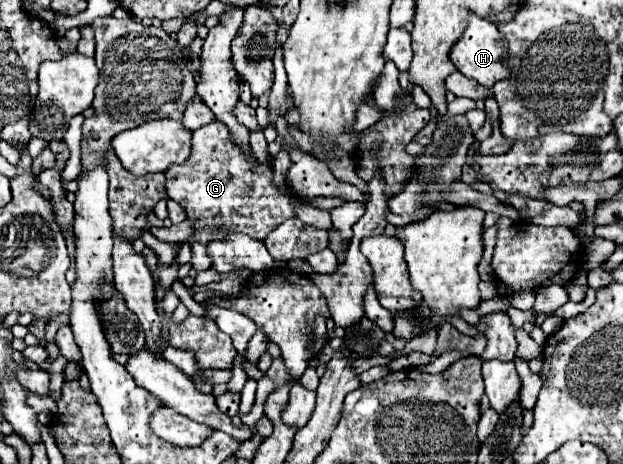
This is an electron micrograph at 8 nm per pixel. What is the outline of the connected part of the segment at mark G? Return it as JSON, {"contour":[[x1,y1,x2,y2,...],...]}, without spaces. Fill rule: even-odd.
{"contour":[[212,122,212,124,206,124,206,126,202,126,202,128,200,128,200,130,196,130,196,132,194,132,194,138,192,138,192,154,190,154,190,158,188,158,188,160,186,160,186,162,184,162,184,164,182,164,182,166,170,166,170,168,168,168,168,170,166,170,166,192,168,192,168,198,172,198,172,200,176,200,176,202,178,202,178,204,180,204,180,206,182,206,182,208,184,208,184,210,186,210,186,218,188,218,188,222,190,222,190,226,192,226,192,236,188,236,188,240,186,240,186,242,188,242,188,244,190,244,190,248,192,248,192,260,190,260,190,262,192,262,192,268,196,268,196,270,208,270,208,268,210,268,210,266,212,266,212,258,210,258,210,254,208,254,208,250,206,250,206,246,208,246,208,242,214,242,214,240,226,240,226,236,228,236,228,232,234,232,234,234,246,234,246,236,250,236,250,238,254,238,254,240,264,240,264,238,266,238,266,236,268,236,268,234,270,234,270,232,272,232,272,230,274,230,274,228,276,228,276,226,280,226,280,224,282,224,282,222,284,222,284,220,288,220,288,218,294,218,294,216,296,216,296,214,294,214,294,206,292,206,292,202,290,202,290,192,288,192,288,190,286,190,286,186,274,186,274,166,272,166,272,164,266,164,266,166,264,166,264,164,260,164,260,162,258,162,258,160,256,160,256,156,254,156,254,154,252,154,252,152,250,152,250,154,246,154,246,152,244,152,244,150,242,150,242,148,240,148,240,146,238,146,238,144,236,144,236,140,234,140,234,136,232,136,232,134,230,134,230,130,228,130,228,126,226,126,226,124,222,124,222,122],[194,236,206,236,206,246,204,246,204,244,202,244,202,242,196,242,196,238,194,238]]}

